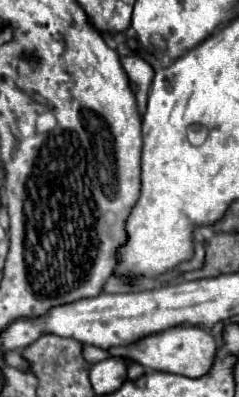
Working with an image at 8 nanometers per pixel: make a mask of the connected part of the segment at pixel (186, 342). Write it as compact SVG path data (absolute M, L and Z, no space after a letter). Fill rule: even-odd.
M180 325L180 327L166 329L162 333L142 337L140 341L136 341L132 345L110 349L110 353L120 355L120 357L130 357L132 361L138 361L140 365L144 365L146 369L176 373L176 375L184 375L184 377L202 377L212 367L212 361L216 355L216 341L210 335L210 331L206 331L202 327Z

